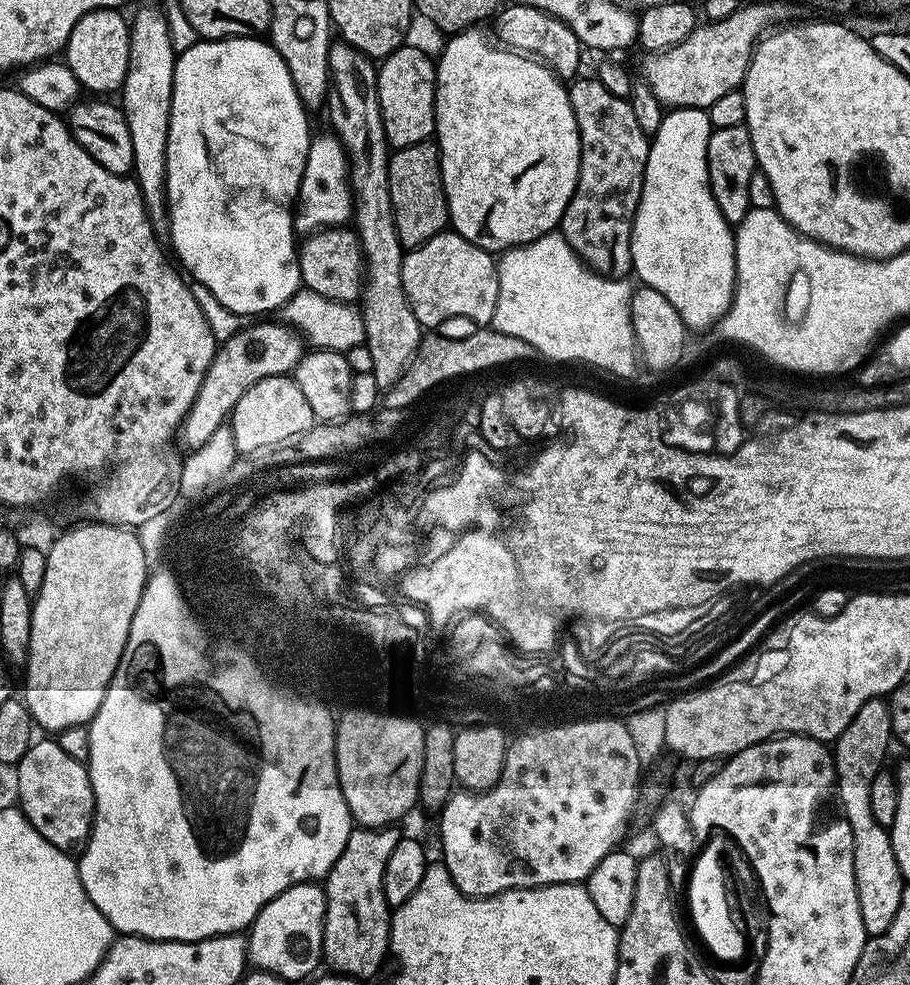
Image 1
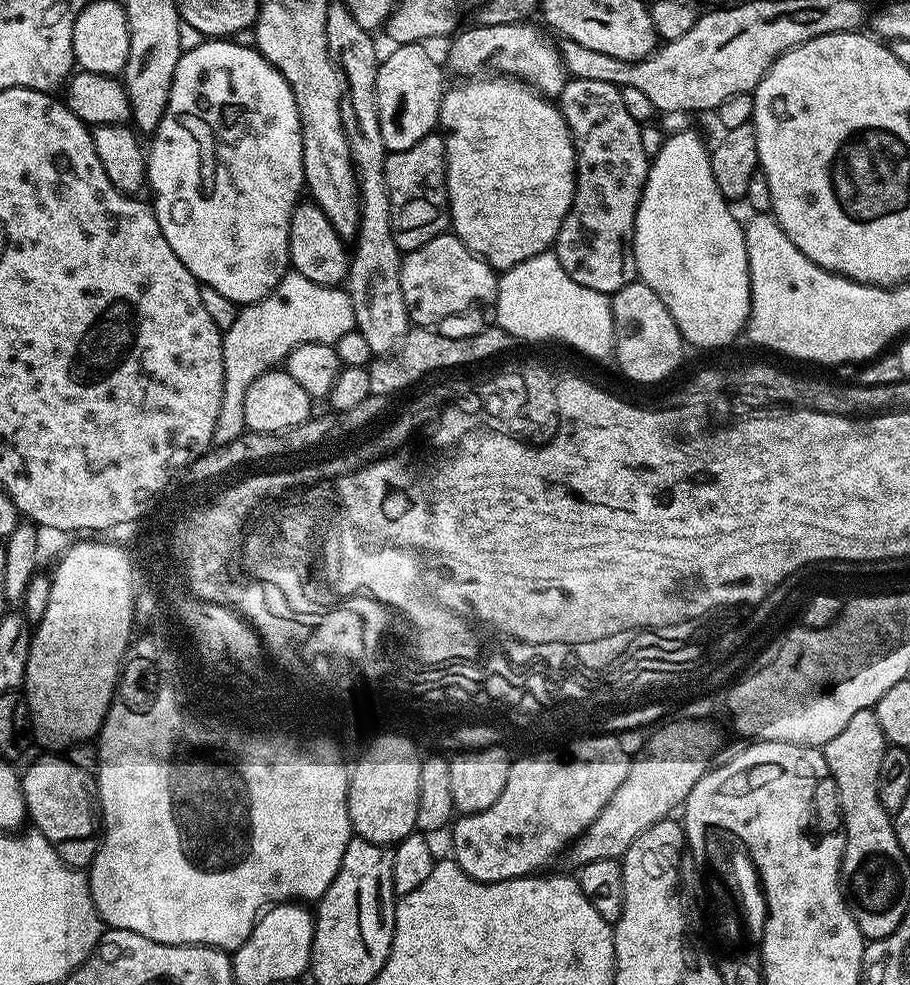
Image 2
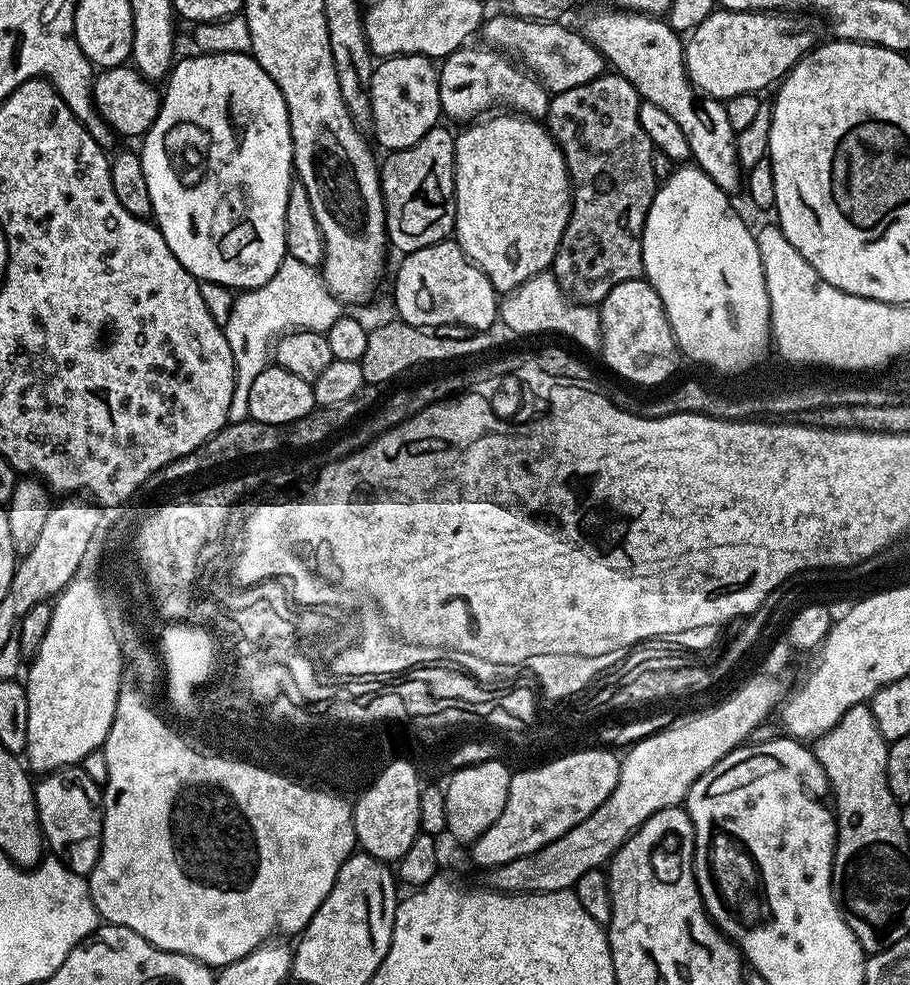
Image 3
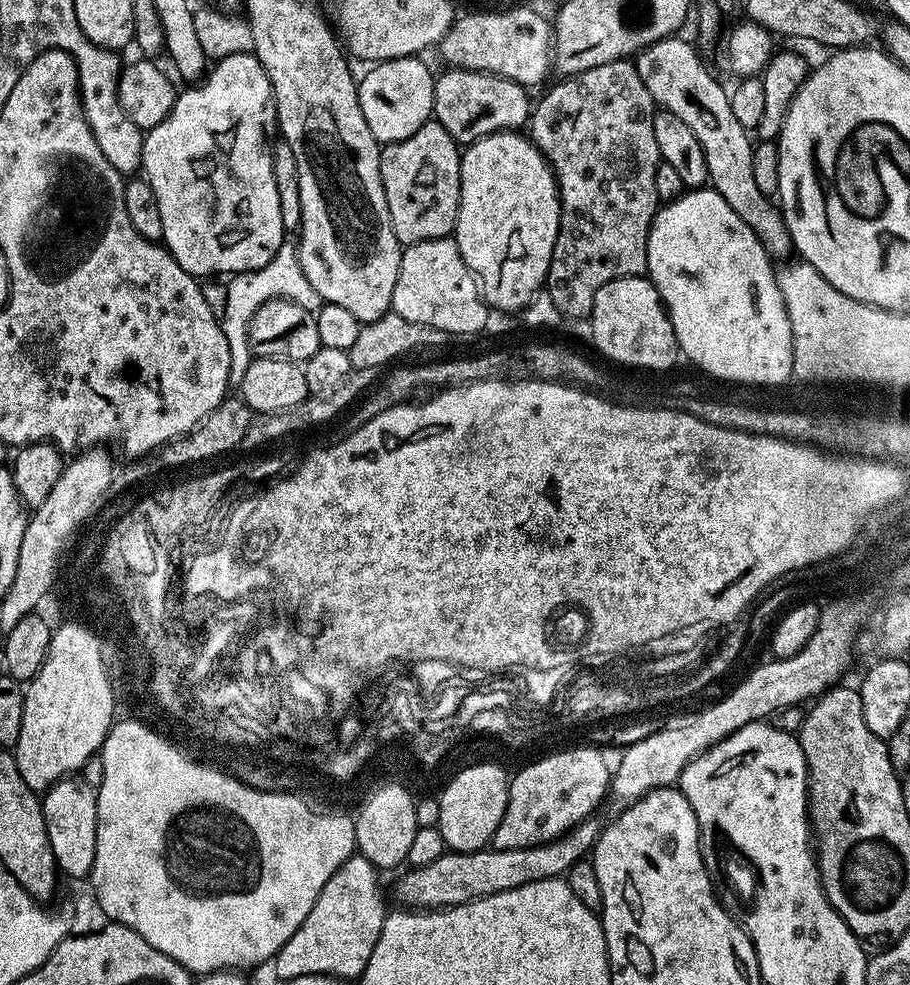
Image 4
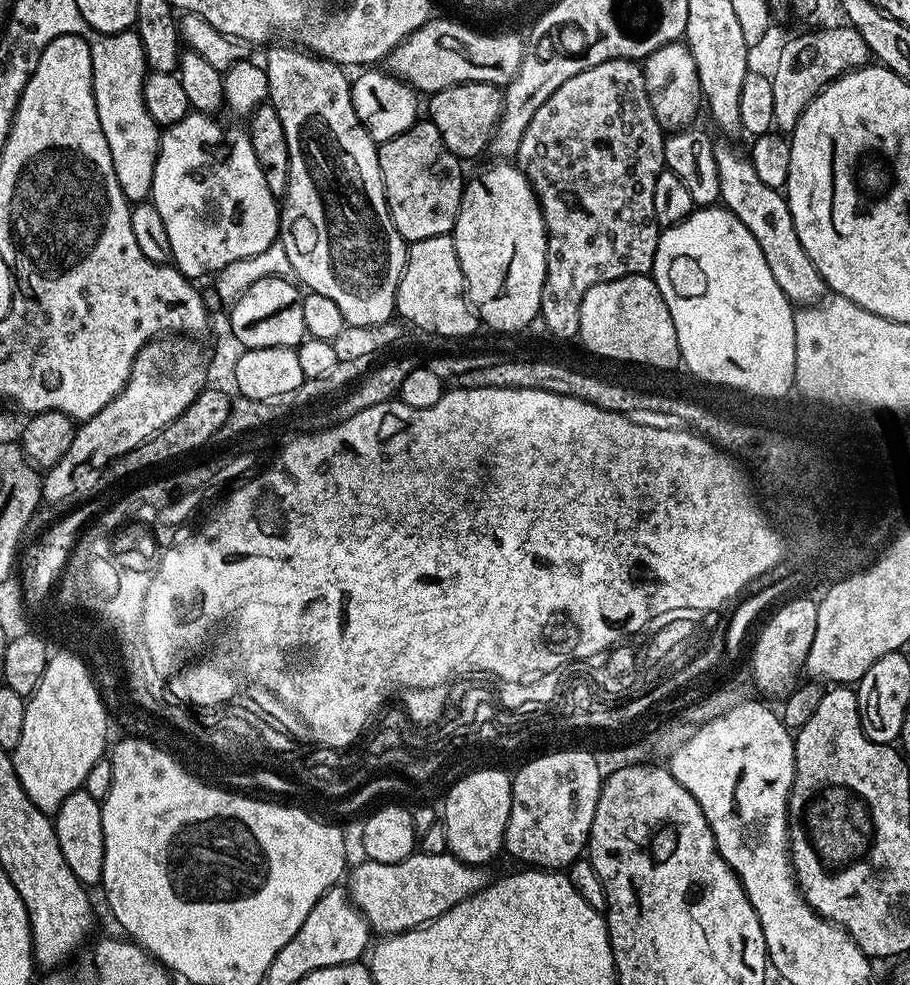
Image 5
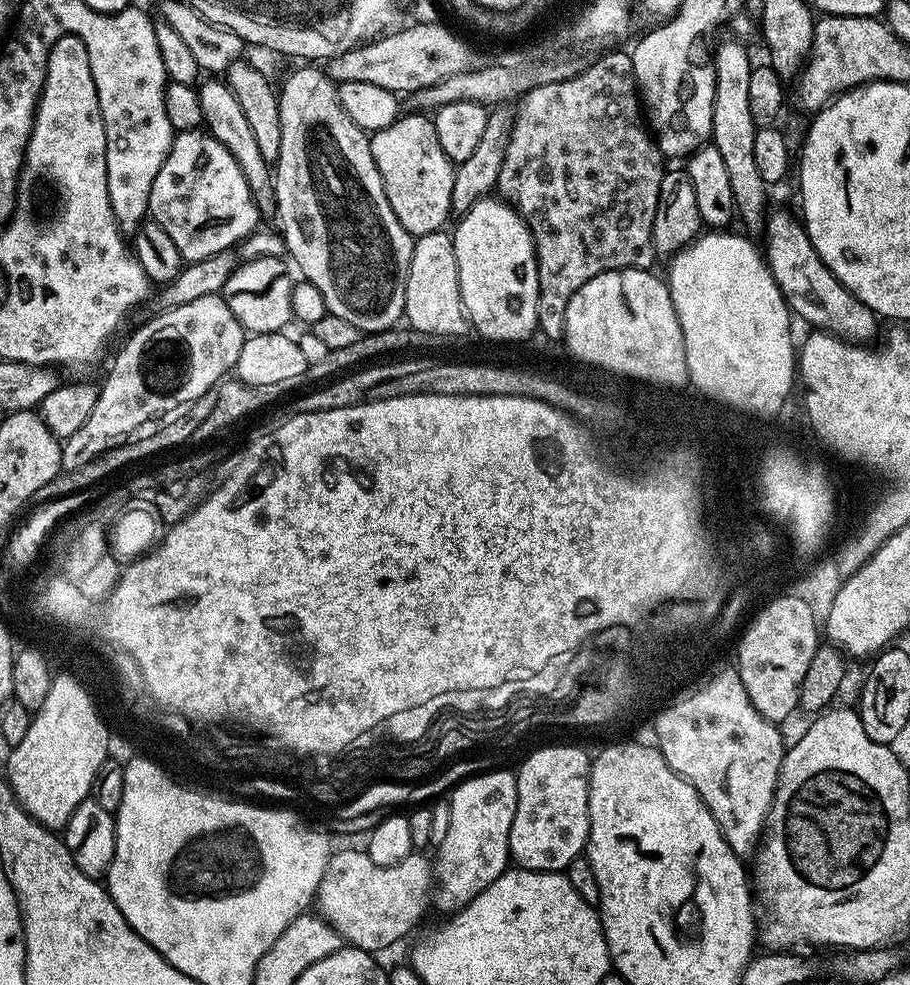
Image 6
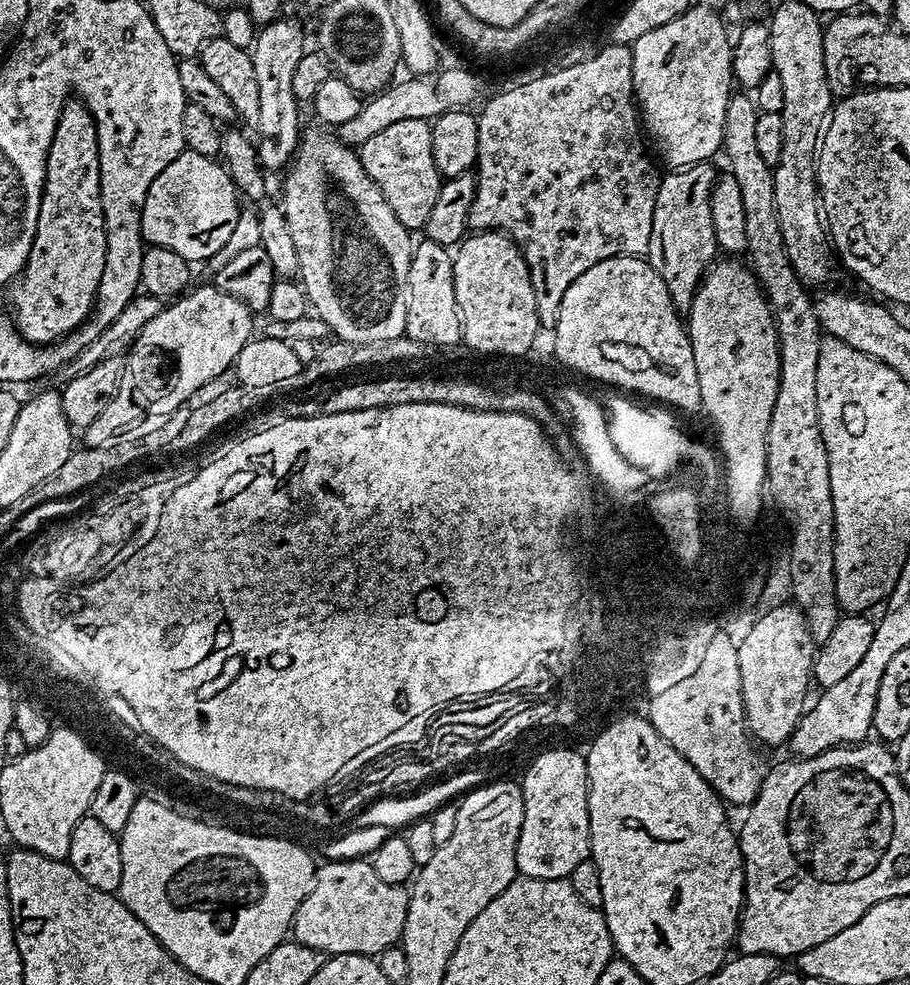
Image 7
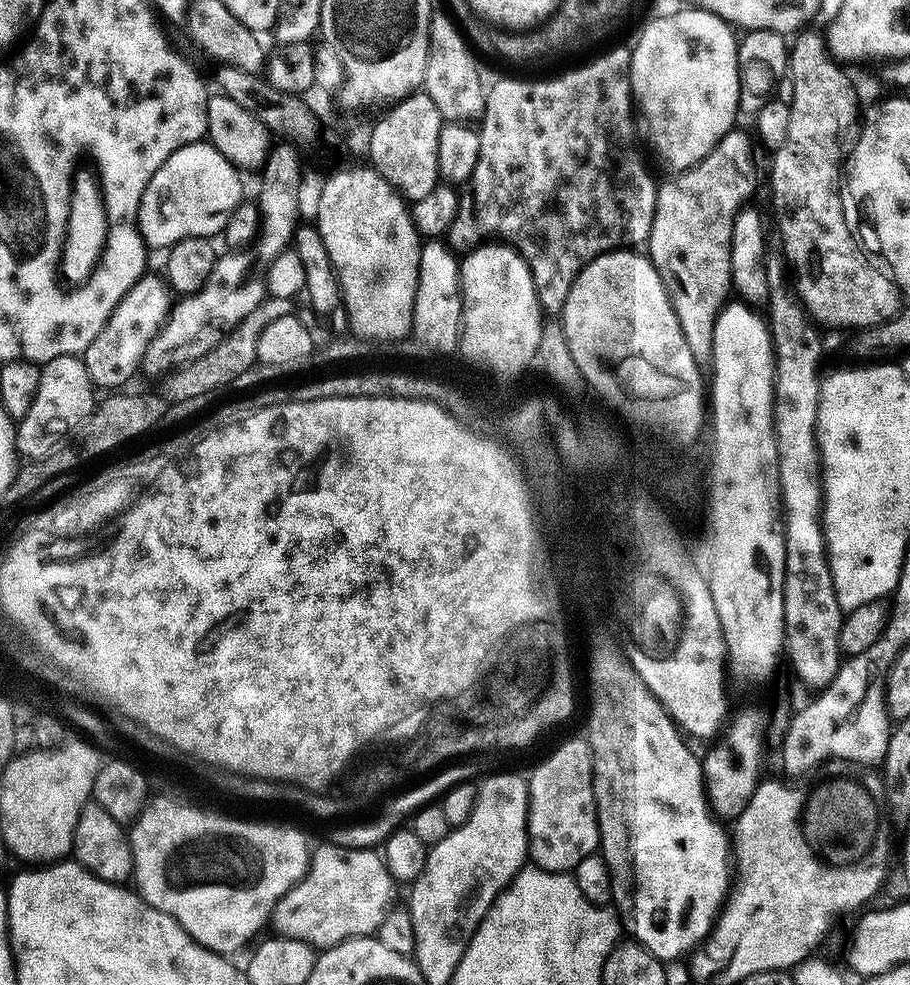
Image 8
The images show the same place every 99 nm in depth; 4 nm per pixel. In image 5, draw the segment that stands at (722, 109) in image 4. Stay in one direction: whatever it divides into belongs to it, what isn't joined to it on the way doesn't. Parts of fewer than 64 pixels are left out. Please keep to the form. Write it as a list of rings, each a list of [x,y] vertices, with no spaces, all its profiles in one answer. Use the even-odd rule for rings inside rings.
[[[714,143],[714,160],[718,162],[723,207],[733,212],[742,226],[754,234],[754,242],[762,246],[762,258],[766,258],[766,266],[770,266],[770,274],[774,274],[774,282],[782,286],[782,294],[786,294],[786,298],[796,306],[821,303],[826,296],[826,285],[814,262],[810,262],[810,254],[806,254],[802,242],[798,242],[798,230],[794,230],[787,195],[781,189],[771,188],[760,181],[758,174],[754,174],[751,159],[745,153],[743,156],[732,144]]]

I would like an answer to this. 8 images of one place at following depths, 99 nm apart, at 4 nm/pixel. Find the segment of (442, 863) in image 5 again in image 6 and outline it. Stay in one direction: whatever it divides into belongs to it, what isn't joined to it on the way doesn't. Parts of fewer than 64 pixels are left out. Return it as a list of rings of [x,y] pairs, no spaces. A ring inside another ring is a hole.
[[[344,848],[329,855],[314,904],[320,907],[319,915],[333,924],[351,947],[380,954],[383,948],[398,943],[423,918],[433,892],[433,861],[419,851],[413,850],[394,866],[378,866],[367,851]]]

